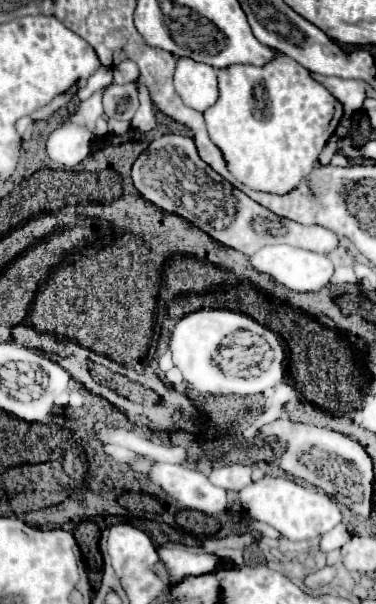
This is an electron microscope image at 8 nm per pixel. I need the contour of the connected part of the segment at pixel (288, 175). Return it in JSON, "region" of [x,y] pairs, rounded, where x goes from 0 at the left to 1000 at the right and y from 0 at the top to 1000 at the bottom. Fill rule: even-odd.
{"region":[[[739,89],[739,96],[729,103],[713,103],[707,109],[691,109],[691,113],[686,109],[644,109],[644,106],[590,113],[580,119],[580,146],[585,146],[580,169],[543,185],[553,222],[559,222],[559,232],[585,245],[585,252],[590,252],[601,272],[606,272],[606,281],[622,288],[622,295],[633,295],[644,305],[654,305],[670,315],[723,318],[723,321],[739,321],[739,325],[750,325],[755,318],[777,318],[777,311],[787,311],[787,305],[798,305],[798,298],[809,298],[809,291],[819,291],[819,285],[830,285],[830,278],[846,272],[846,258],[862,248],[862,238],[883,228],[894,209],[910,199],[910,172],[851,136],[830,132],[814,113],[803,113],[798,106],[787,106],[787,99],[777,99],[755,89]]]}

